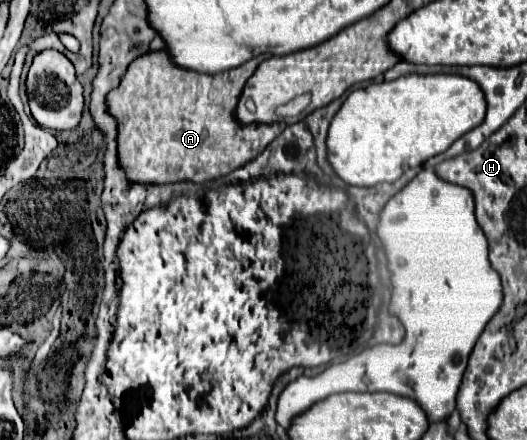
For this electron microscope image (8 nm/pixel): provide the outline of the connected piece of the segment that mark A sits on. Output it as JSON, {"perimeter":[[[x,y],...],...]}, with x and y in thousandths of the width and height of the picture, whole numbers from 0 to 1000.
{"perimeter":[[[292,118],[258,132],[224,200],[209,205],[201,218],[205,259],[216,264],[224,291],[224,373],[239,391],[243,414],[258,418],[326,418],[326,414],[368,414],[387,418],[395,409],[410,409],[414,400],[429,400],[440,386],[471,373],[501,336],[543,291],[539,277],[524,282],[490,282],[490,286],[455,286],[444,268],[444,245],[452,236],[452,218],[467,191],[467,182],[482,168],[490,145],[509,127],[486,127],[474,141],[417,164],[417,168],[380,168],[364,159],[345,159],[330,150],[319,123]]]}

